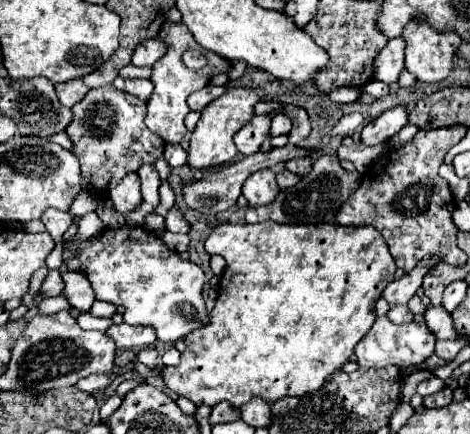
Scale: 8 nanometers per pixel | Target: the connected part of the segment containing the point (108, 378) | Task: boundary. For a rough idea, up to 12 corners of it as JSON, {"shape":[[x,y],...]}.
{"shape":[[114,373],[90,375],[80,379],[76,387],[88,393],[100,391],[114,383]]}

